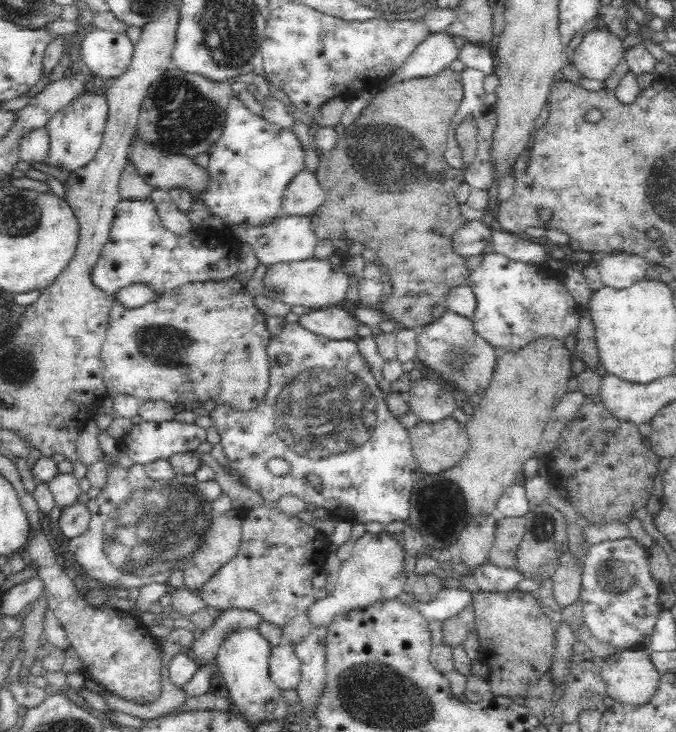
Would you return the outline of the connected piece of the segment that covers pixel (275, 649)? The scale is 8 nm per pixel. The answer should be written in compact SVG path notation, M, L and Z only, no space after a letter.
M290 644L274 645L268 655L271 680L280 690L296 689L300 682L300 661Z

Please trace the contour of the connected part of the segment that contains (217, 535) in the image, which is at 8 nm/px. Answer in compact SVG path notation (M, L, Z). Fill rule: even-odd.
M234 508L222 515L214 515L200 548L193 553L191 564L181 570L185 588L200 590L236 556L242 538L240 516L241 511Z

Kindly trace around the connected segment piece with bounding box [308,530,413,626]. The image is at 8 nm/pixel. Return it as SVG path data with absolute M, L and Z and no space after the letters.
M386 530L378 534L364 533L356 540L350 558L342 562L340 571L335 576L337 582L334 590L309 607L313 626L327 625L334 616L340 616L342 612L366 608L376 600L392 600L405 592L405 587L413 581L406 568L405 553L402 542L398 542L393 534Z

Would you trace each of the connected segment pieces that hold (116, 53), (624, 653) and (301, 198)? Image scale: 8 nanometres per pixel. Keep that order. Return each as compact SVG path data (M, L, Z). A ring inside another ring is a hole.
M92 27L80 34L77 45L78 56L86 70L94 73L97 83L124 74L134 52L126 33Z
M644 648L616 650L605 660L601 678L605 683L605 693L614 702L642 706L654 696L660 675Z
M304 166L291 176L284 190L281 214L311 215L324 200L325 191L317 173Z

